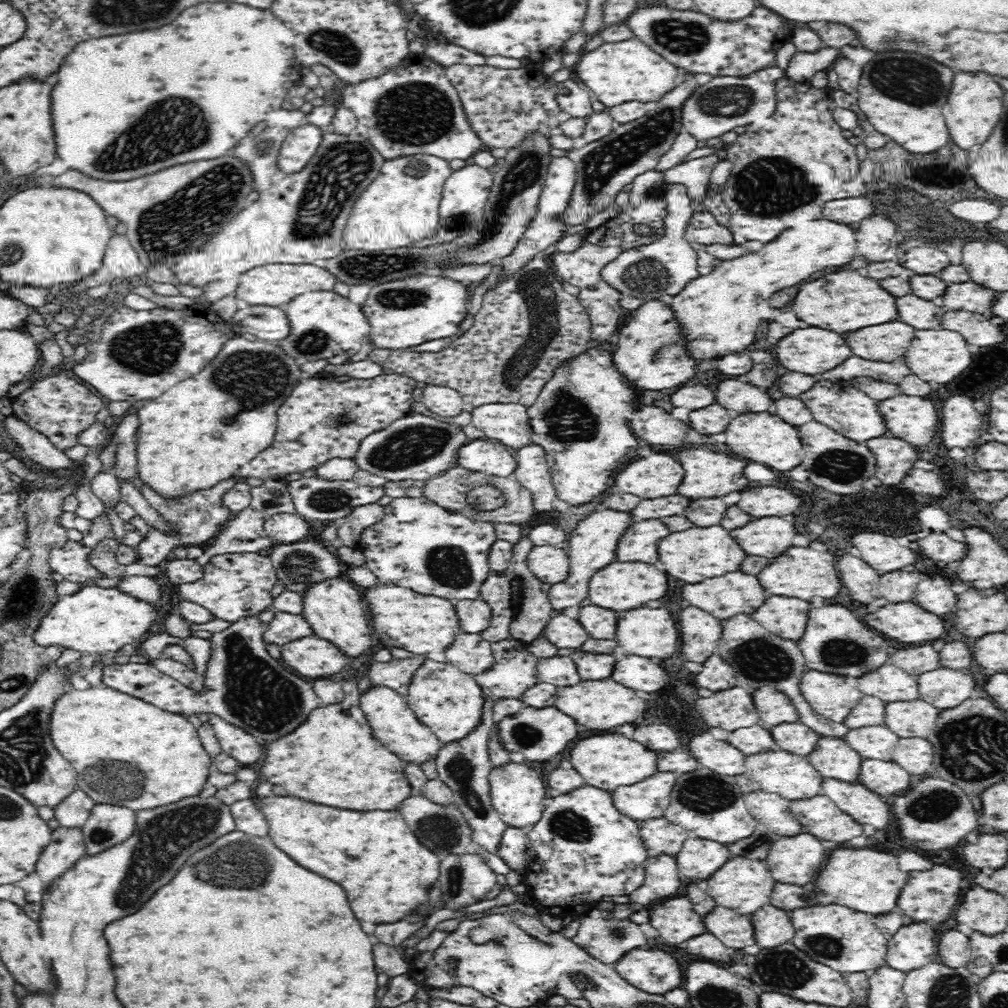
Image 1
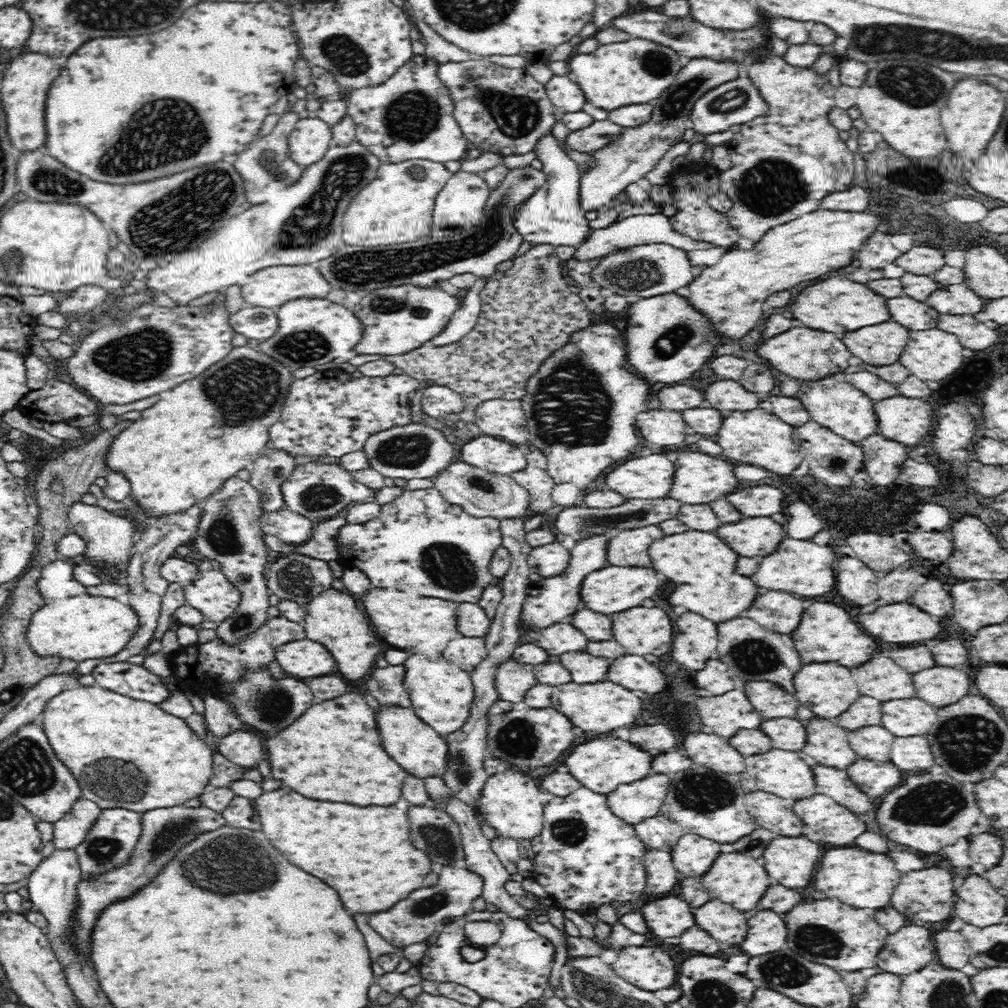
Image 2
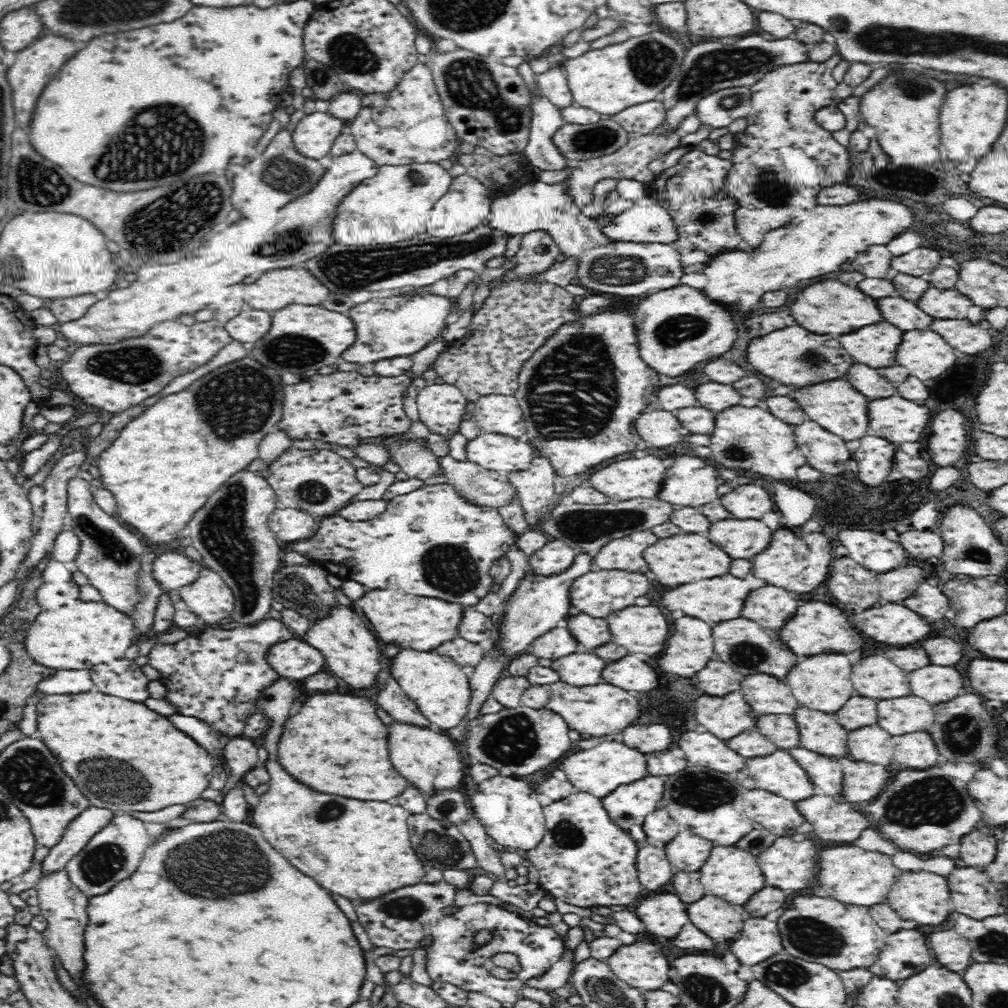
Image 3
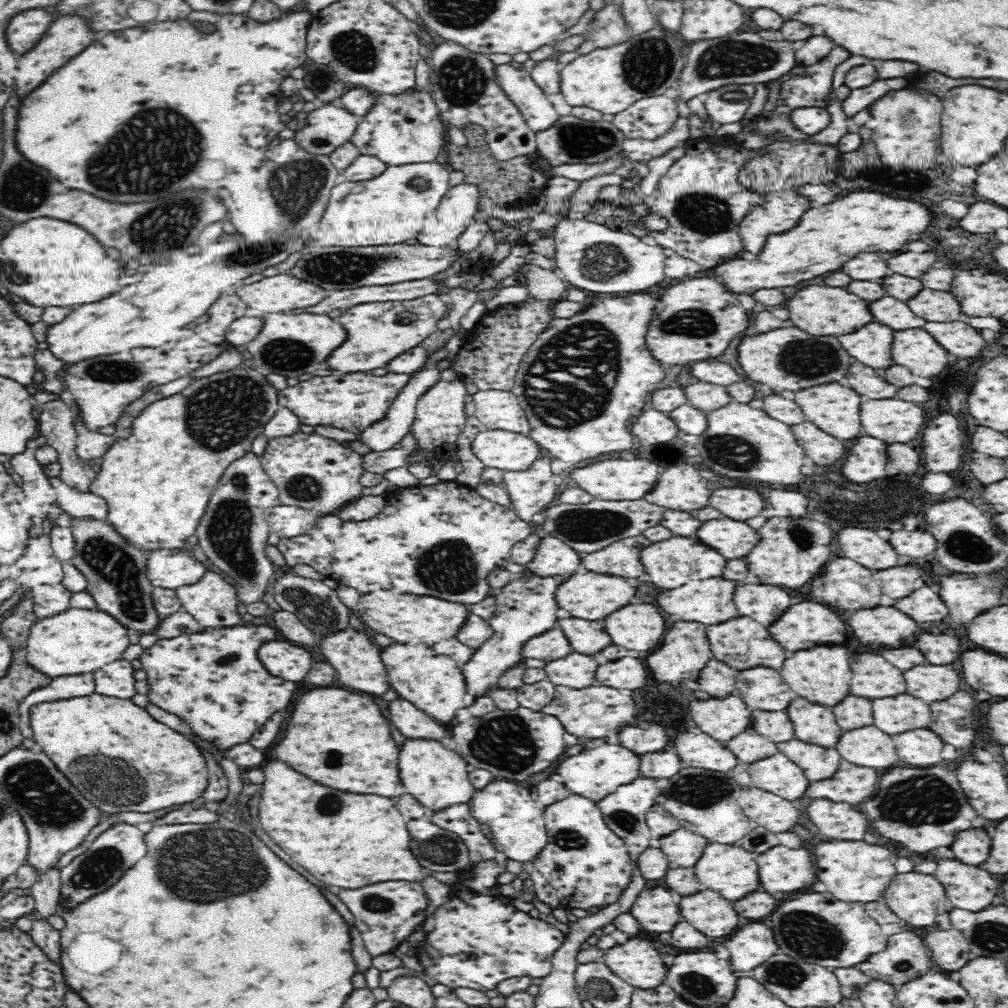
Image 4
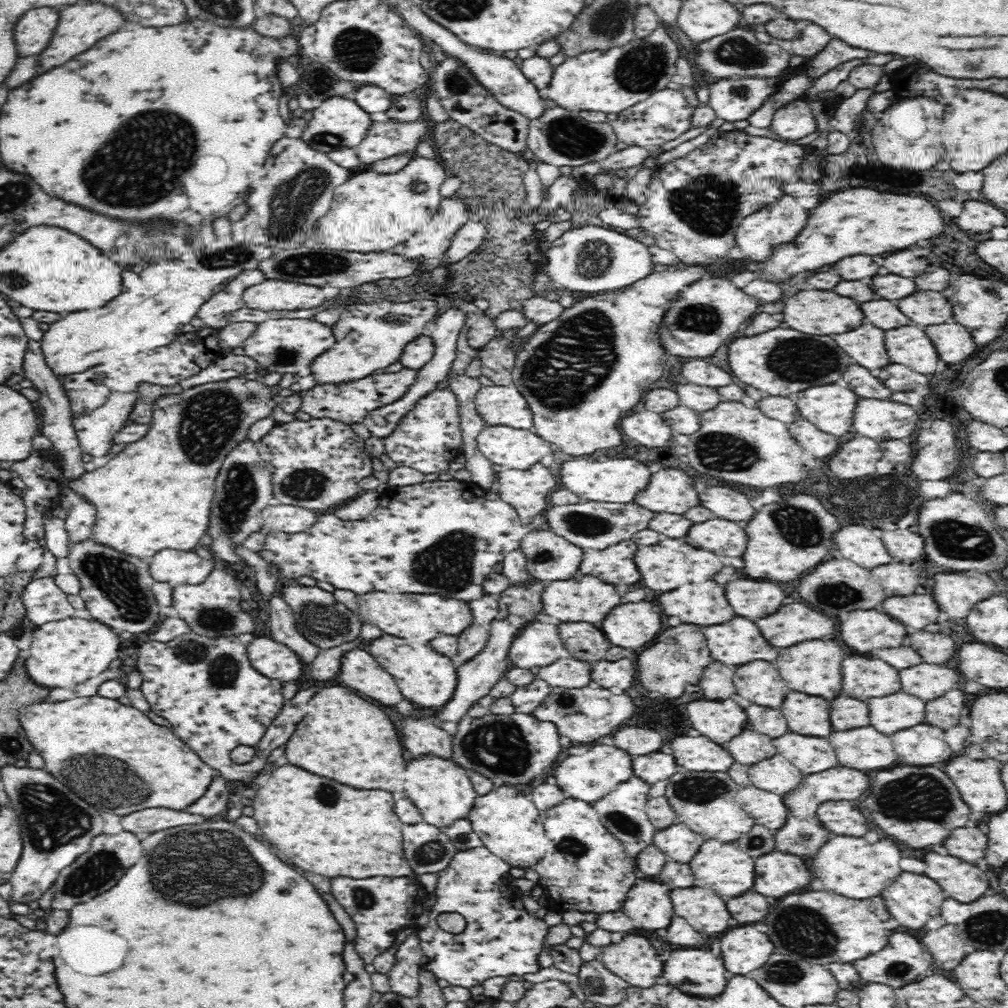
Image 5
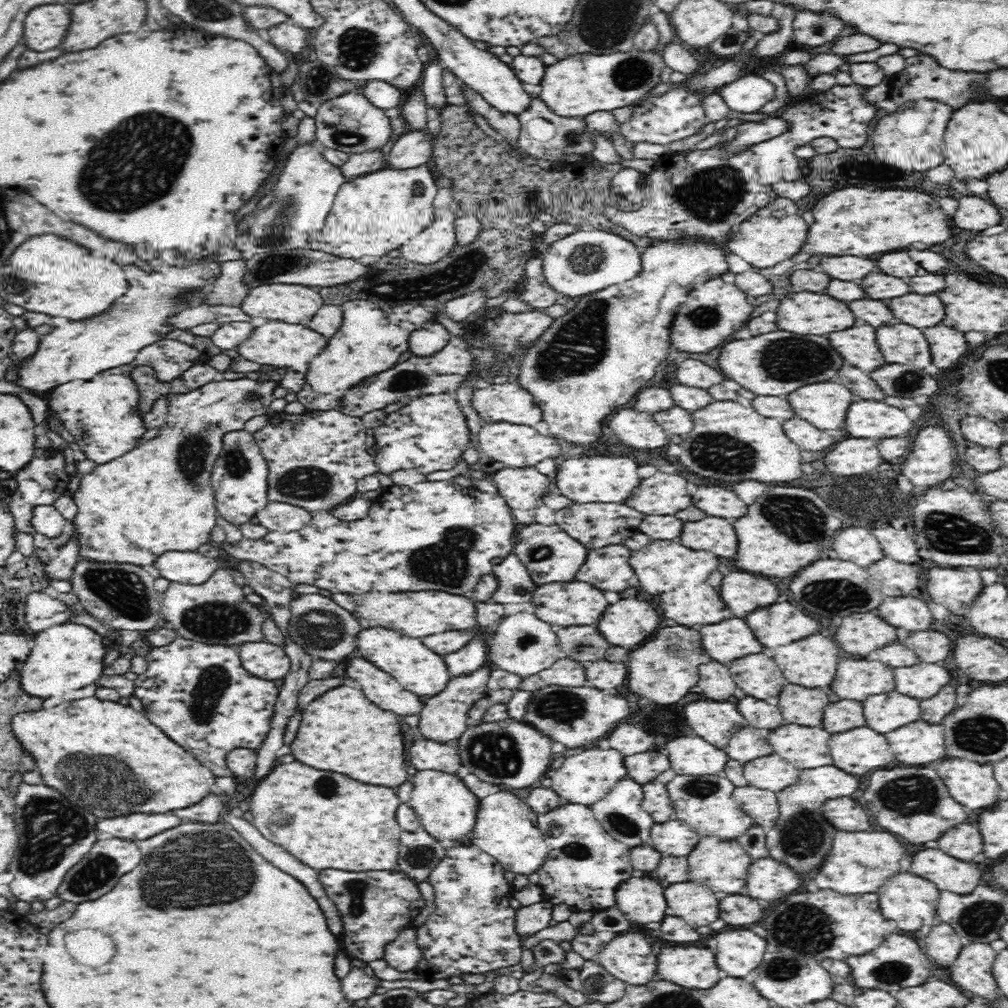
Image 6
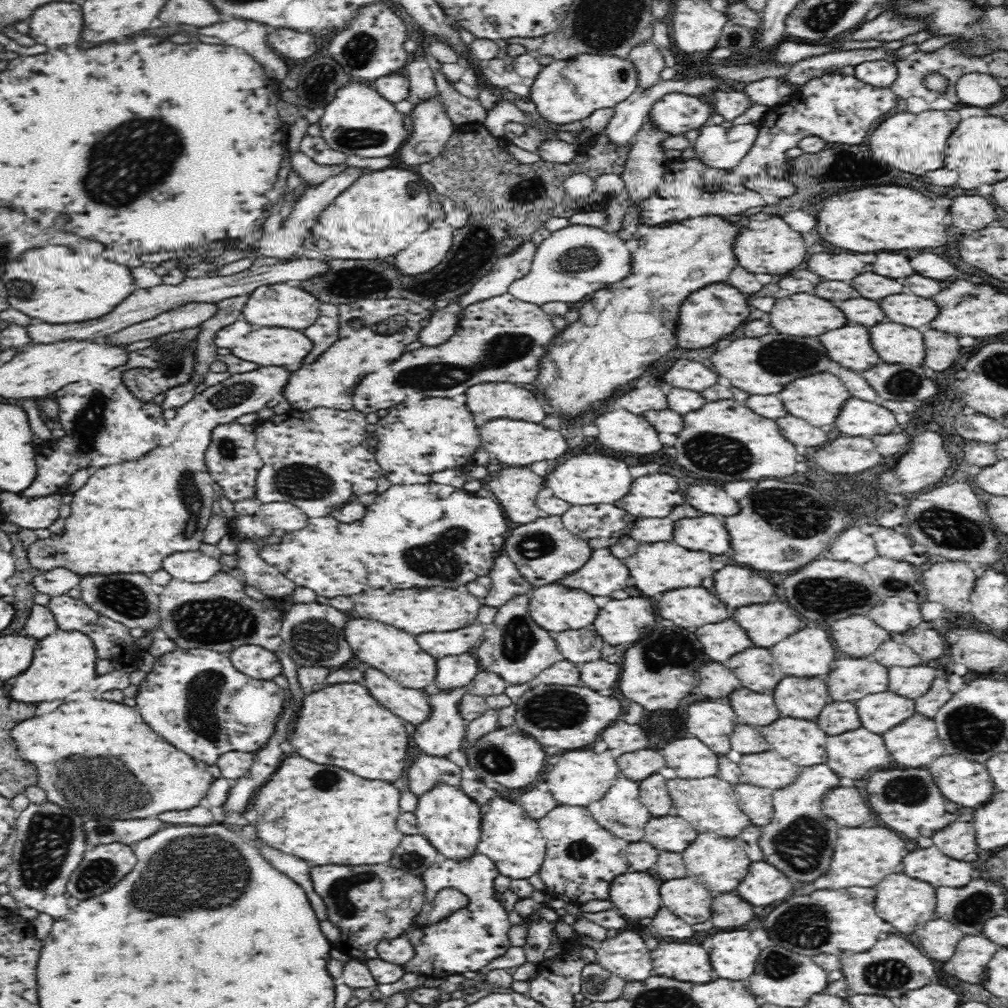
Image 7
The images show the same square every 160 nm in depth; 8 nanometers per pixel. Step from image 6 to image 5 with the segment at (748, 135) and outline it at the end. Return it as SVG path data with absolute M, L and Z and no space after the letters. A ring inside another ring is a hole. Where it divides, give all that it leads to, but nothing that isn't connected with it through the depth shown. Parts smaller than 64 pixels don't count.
M796 100L774 113L769 127L777 136L796 141L818 130L816 118L806 100Z

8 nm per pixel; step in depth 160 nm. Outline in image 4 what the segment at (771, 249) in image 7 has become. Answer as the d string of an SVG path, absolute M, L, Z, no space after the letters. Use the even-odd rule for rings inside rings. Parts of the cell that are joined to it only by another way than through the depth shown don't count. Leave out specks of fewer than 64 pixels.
M836 46L826 58L814 65L798 64L787 74L766 83L766 104L749 129L760 132L766 142L764 147L755 149L743 162L738 172L738 184L758 194L764 202L751 208L742 217L738 225L743 246L757 255L770 234L780 234L796 226L807 209L810 209L809 198L801 194L800 188L806 185L832 185L838 179L841 168L842 152L837 146L812 142L812 135L800 130L793 121L793 112L806 107L830 106L836 100L836 92L832 92L832 74L844 60L852 54Z

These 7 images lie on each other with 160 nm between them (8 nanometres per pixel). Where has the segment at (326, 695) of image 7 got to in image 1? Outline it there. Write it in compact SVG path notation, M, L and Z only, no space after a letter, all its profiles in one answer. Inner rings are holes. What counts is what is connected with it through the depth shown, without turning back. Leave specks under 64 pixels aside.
M344 680L342 688L346 690L346 698L342 704L338 706L326 706L326 708L318 708L314 710L314 714L310 714L310 720L304 722L294 734L288 734L276 742L268 743L264 747L266 760L260 766L262 776L276 784L282 786L284 790L288 790L290 796L302 798L302 800L310 800L316 804L326 804L326 806L334 806L334 808L344 808L344 810L358 810L358 812L368 812L368 810L394 810L404 796L410 798L414 793L410 784L406 784L408 780L398 776L398 768L405 763L397 754L392 754L390 750L386 750L372 734L368 722L366 722L365 714L358 708L359 694L358 680Z

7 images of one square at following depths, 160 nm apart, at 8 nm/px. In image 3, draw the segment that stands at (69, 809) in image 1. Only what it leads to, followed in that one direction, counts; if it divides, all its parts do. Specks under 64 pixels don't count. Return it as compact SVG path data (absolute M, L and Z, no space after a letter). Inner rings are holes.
M94 805L82 809L82 812L79 812L78 816L72 818L65 826L60 840L49 848L48 855L42 863L42 874L66 867L67 862L110 822L114 814L107 808Z

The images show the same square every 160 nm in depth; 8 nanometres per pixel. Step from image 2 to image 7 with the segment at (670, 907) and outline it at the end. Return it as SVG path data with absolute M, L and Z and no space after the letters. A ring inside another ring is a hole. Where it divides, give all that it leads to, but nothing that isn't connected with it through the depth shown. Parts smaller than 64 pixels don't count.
M628 872L616 878L610 898L616 910L634 920L654 918L662 908L660 882L648 872Z

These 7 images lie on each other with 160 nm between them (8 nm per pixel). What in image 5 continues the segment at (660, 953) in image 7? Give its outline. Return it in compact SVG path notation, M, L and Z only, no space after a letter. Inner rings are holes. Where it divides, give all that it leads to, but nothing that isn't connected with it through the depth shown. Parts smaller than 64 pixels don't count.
M676 950L664 962L664 974L661 976L661 981L675 986L686 995L714 999L716 996L724 994L730 978L732 978L732 974L726 970L724 960L714 958L712 952L708 952L708 950Z

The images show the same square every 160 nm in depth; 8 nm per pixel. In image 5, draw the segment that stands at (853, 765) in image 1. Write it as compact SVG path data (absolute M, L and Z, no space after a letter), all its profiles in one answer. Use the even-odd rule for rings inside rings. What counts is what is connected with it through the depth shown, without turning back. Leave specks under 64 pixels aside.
M791 691L780 706L789 726L789 732L806 737L828 738L835 730L830 724L830 704L822 698Z

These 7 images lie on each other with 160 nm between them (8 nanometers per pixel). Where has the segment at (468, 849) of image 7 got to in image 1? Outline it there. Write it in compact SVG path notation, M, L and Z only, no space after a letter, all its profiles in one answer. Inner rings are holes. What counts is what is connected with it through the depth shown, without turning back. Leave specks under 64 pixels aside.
M371 685L368 690L360 692L359 706L374 732L374 738L378 738L388 750L394 750L394 754L397 754L402 760L421 764L427 758L436 758L442 743L426 725L416 718L405 696L402 696L397 690L389 686Z

